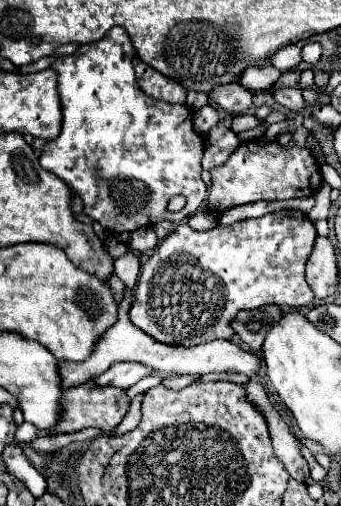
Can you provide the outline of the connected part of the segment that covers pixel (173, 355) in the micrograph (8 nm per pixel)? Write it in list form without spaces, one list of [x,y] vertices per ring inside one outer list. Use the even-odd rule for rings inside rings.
[[[128,287],[124,289],[124,297],[120,301],[120,315],[116,325],[112,325],[102,339],[96,343],[92,355],[82,361],[82,363],[74,363],[74,361],[66,361],[60,365],[60,377],[62,377],[62,387],[70,389],[74,385],[80,385],[84,381],[88,381],[92,375],[100,375],[104,373],[110,365],[120,363],[120,361],[136,361],[148,367],[154,367],[154,371],[162,373],[162,375],[206,375],[206,373],[242,373],[242,375],[256,375],[260,369],[260,359],[254,353],[248,353],[244,349],[240,349],[238,345],[234,345],[232,341],[224,341],[224,339],[214,339],[208,341],[204,345],[196,345],[196,347],[172,347],[172,345],[164,345],[164,343],[156,343],[150,335],[146,335],[144,331],[140,331],[138,327],[134,327],[128,319],[128,307],[132,305],[132,293],[128,291]]]

